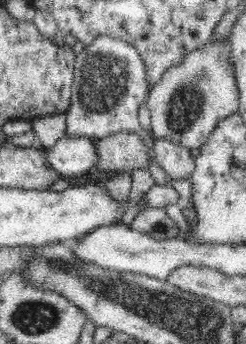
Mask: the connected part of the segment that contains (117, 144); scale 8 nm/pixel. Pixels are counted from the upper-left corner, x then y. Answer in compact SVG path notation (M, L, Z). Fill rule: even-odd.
M118 132L114 136L97 139L96 152L98 152L98 161L95 166L101 176L130 172L134 169L147 170L151 163L150 159L153 157L153 150L150 150L142 138L133 132Z

